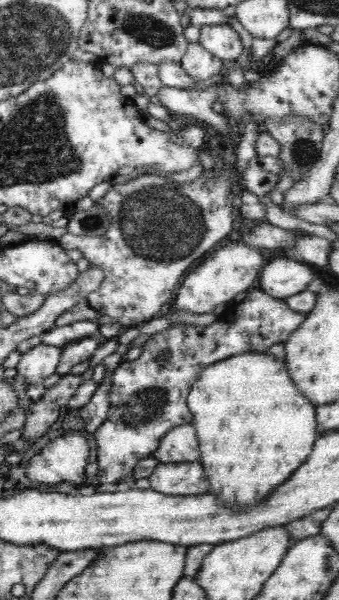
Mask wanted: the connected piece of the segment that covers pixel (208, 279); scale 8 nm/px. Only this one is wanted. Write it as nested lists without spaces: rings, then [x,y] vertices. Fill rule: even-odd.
[[[229,242],[183,278],[175,294],[172,311],[207,314],[214,311],[222,302],[233,303],[236,294],[246,292],[257,284],[260,271],[264,268],[262,258],[258,249],[252,249],[242,242]]]

